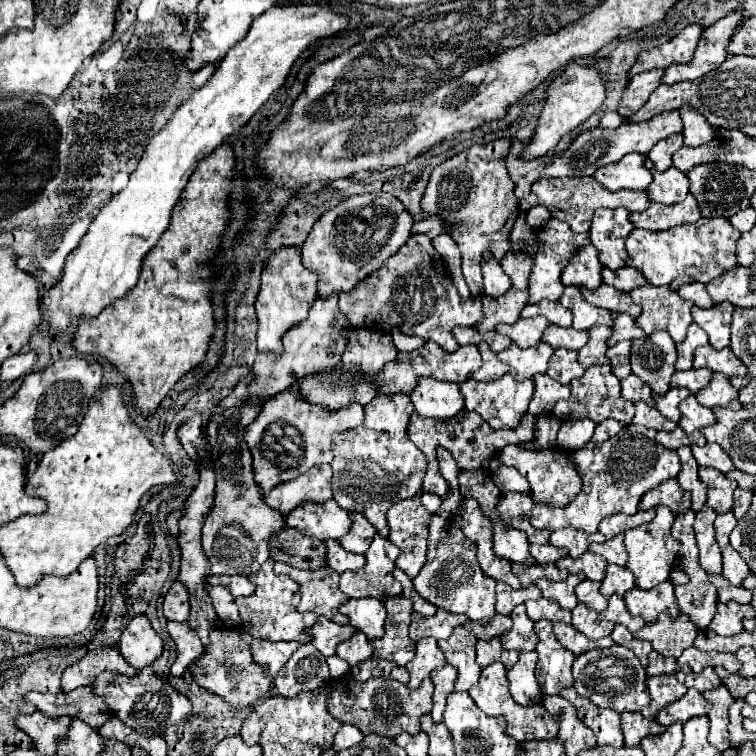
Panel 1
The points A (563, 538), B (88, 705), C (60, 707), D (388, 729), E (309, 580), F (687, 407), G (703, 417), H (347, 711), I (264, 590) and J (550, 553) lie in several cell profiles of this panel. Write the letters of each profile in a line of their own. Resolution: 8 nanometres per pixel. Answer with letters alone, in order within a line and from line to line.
A
B C
D H
E
F G
I
J

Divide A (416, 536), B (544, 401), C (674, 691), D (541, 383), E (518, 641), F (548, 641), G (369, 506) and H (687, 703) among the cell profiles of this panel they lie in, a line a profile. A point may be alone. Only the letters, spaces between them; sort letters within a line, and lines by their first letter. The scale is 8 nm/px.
A
B D
C
E
F
G
H

